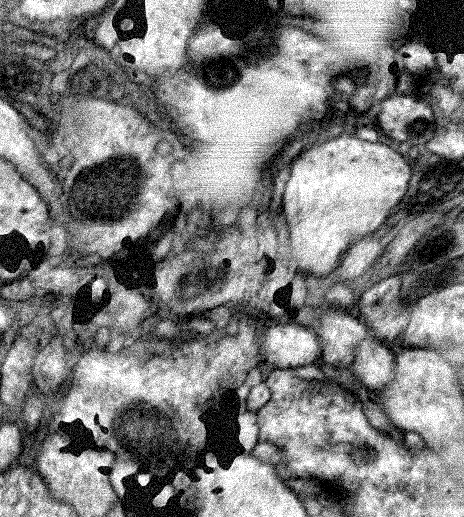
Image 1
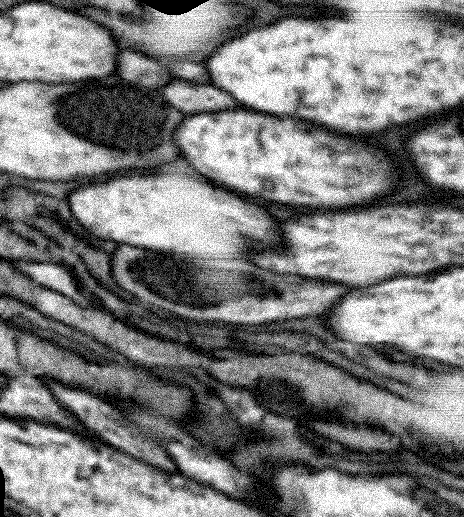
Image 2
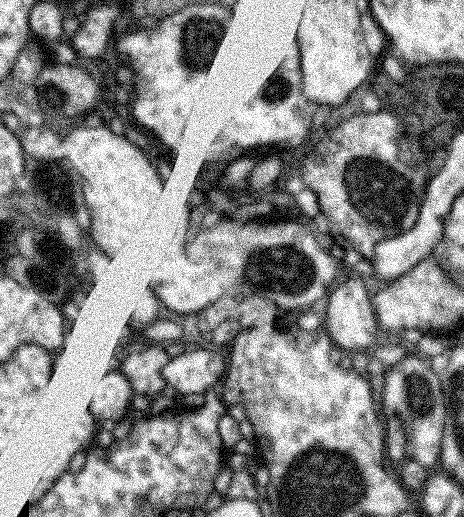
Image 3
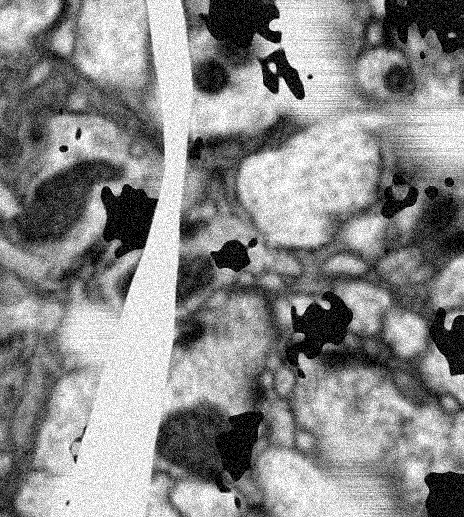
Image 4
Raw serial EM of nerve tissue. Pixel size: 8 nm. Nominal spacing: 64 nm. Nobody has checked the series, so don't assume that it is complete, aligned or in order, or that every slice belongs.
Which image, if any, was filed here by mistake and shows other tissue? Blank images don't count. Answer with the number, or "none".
2

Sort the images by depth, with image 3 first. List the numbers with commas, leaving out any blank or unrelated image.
3, 4, 1

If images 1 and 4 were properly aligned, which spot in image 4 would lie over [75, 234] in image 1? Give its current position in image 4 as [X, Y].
[19, 261]

